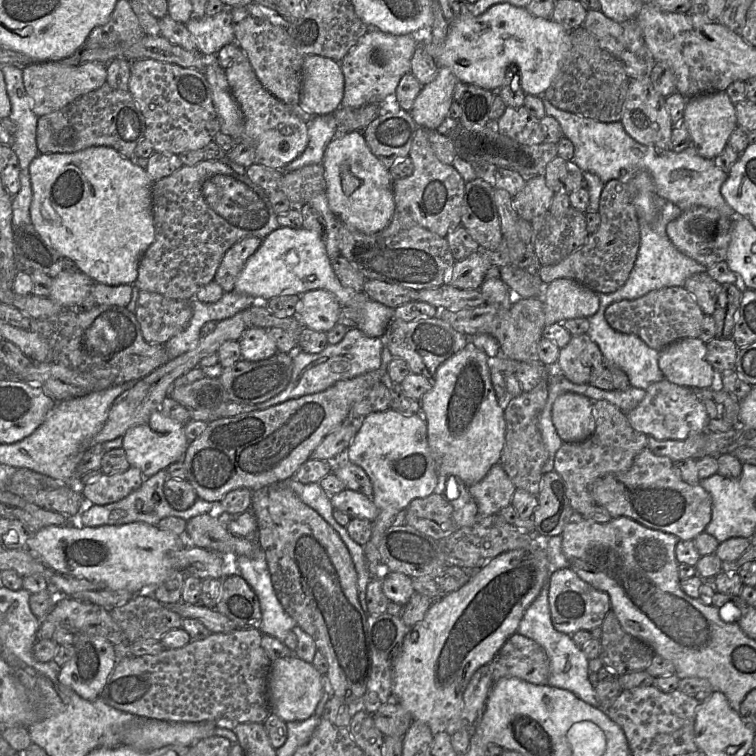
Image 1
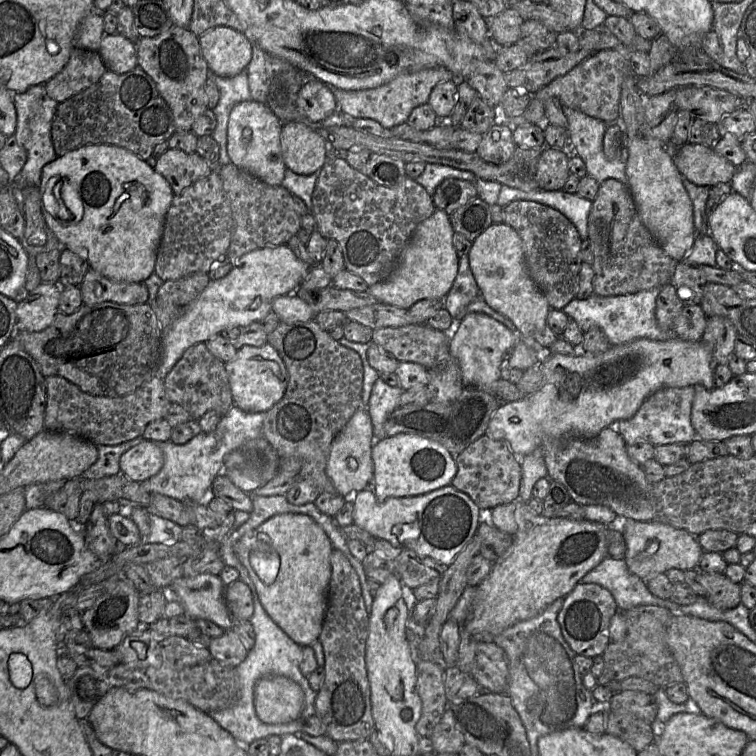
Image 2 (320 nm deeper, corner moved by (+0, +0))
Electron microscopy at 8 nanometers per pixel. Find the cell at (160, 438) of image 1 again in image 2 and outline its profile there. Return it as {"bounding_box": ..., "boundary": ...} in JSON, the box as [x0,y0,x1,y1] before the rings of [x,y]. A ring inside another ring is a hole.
{"bounding_box":[119,440,164,482],"boundary":[[[142,440],[128,449],[119,459],[120,472],[135,482],[156,475],[164,464],[163,452],[151,440]]]}

